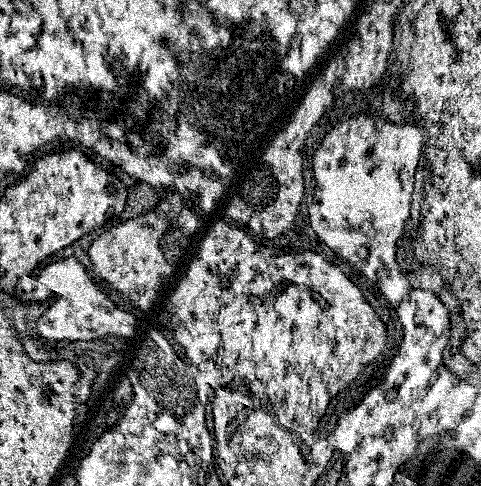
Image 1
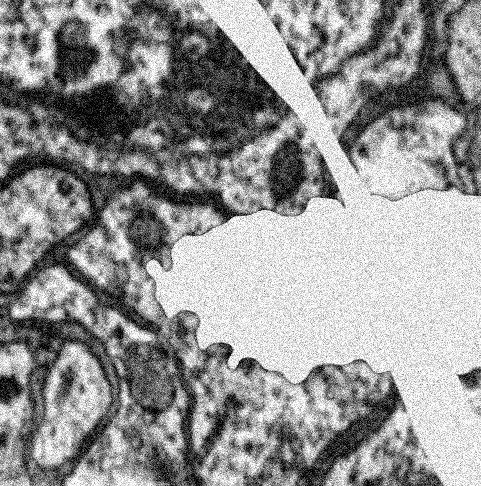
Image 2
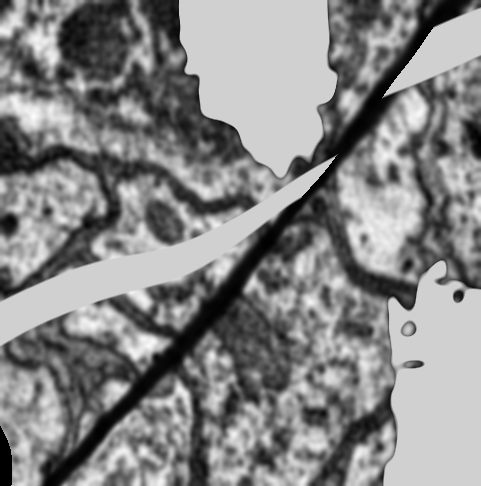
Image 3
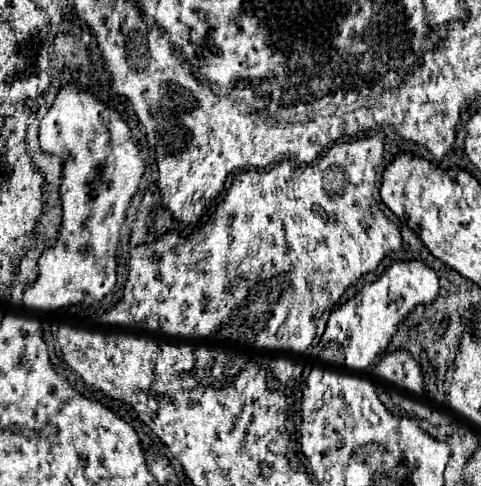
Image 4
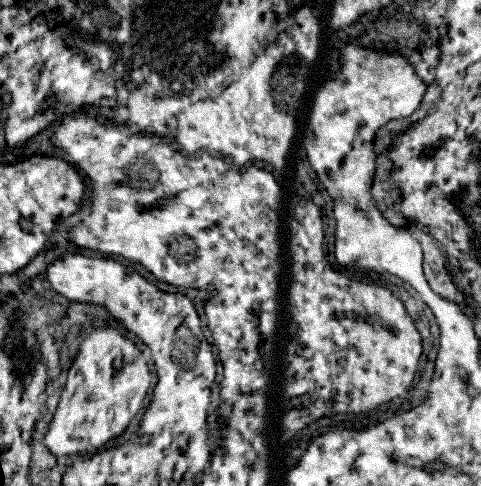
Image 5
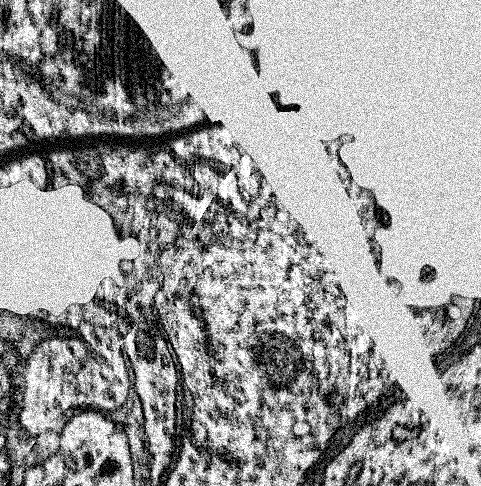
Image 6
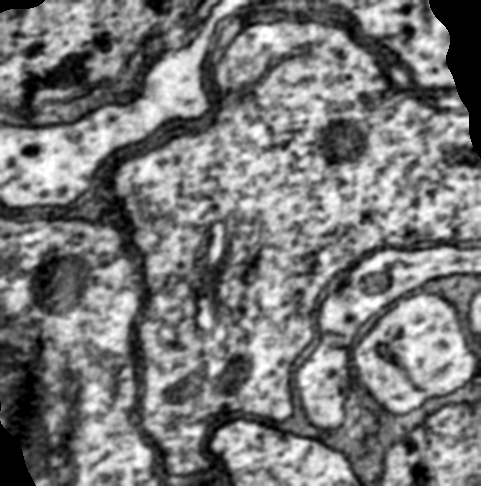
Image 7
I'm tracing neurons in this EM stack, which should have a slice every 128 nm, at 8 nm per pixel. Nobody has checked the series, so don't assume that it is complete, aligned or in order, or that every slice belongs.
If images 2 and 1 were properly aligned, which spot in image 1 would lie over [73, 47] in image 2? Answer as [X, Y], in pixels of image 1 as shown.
[82, 31]

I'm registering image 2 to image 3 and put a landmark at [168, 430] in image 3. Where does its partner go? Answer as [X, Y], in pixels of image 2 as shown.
[161, 433]

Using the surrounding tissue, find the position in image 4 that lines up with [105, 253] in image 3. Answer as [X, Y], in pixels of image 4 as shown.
[385, 243]

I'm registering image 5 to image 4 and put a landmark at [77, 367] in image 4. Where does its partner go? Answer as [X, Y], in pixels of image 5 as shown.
[384, 394]

